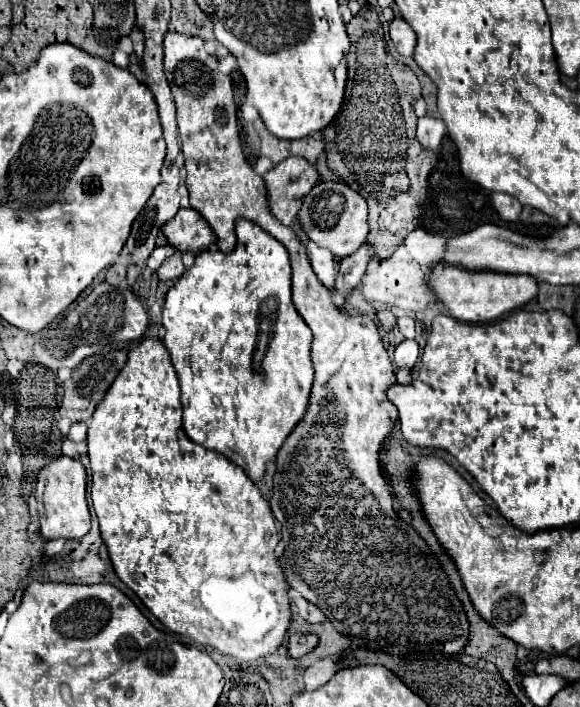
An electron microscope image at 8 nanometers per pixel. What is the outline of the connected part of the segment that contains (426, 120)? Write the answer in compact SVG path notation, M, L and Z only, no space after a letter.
M420 117L418 119L416 137L424 149L438 151L444 133L446 133L446 127L444 127L442 119L434 119L434 117Z

